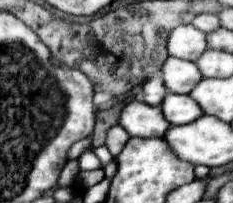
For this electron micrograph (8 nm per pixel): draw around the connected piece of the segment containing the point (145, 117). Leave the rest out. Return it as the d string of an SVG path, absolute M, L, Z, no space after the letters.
M129 102L119 116L119 124L131 136L139 136L139 138L153 138L153 136L161 138L171 128L161 108L149 106L145 102Z

